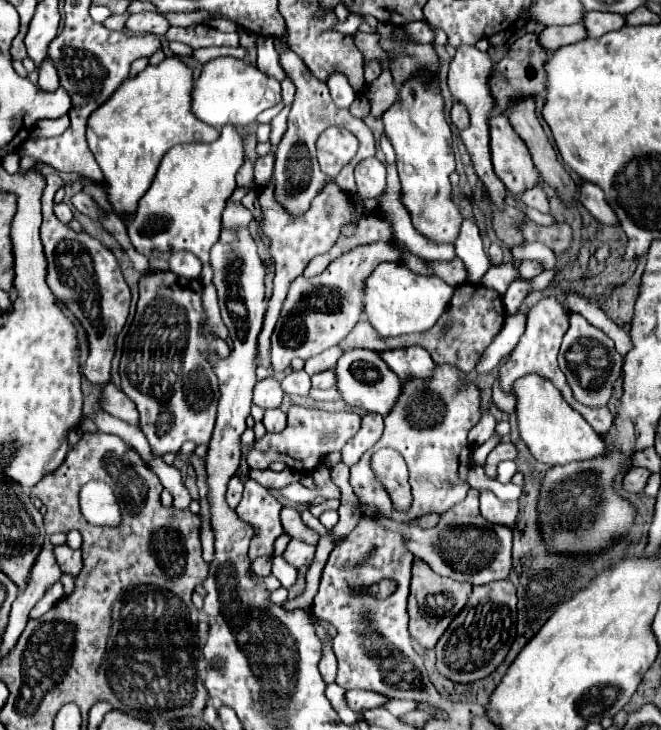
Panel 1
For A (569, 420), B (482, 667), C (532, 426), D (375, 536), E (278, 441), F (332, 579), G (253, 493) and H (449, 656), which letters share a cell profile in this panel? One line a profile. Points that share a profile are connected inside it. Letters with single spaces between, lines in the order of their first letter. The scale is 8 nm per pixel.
A C
B H
D F
E
G

